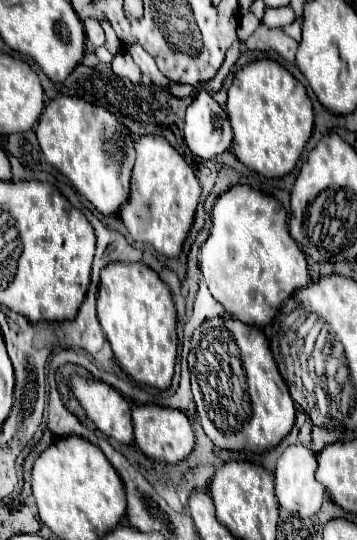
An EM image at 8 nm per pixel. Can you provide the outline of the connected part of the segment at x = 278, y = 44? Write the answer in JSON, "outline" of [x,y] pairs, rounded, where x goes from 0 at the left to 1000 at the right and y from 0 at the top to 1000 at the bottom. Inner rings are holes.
{"outline":[[[737,41],[692,70],[686,85],[692,85],[692,93],[725,93],[725,96],[742,96],[742,100],[748,96],[776,96],[810,115],[826,111],[826,96],[832,96],[832,78],[810,74],[810,67],[798,67],[793,56],[765,56],[765,52],[742,48]]]}

